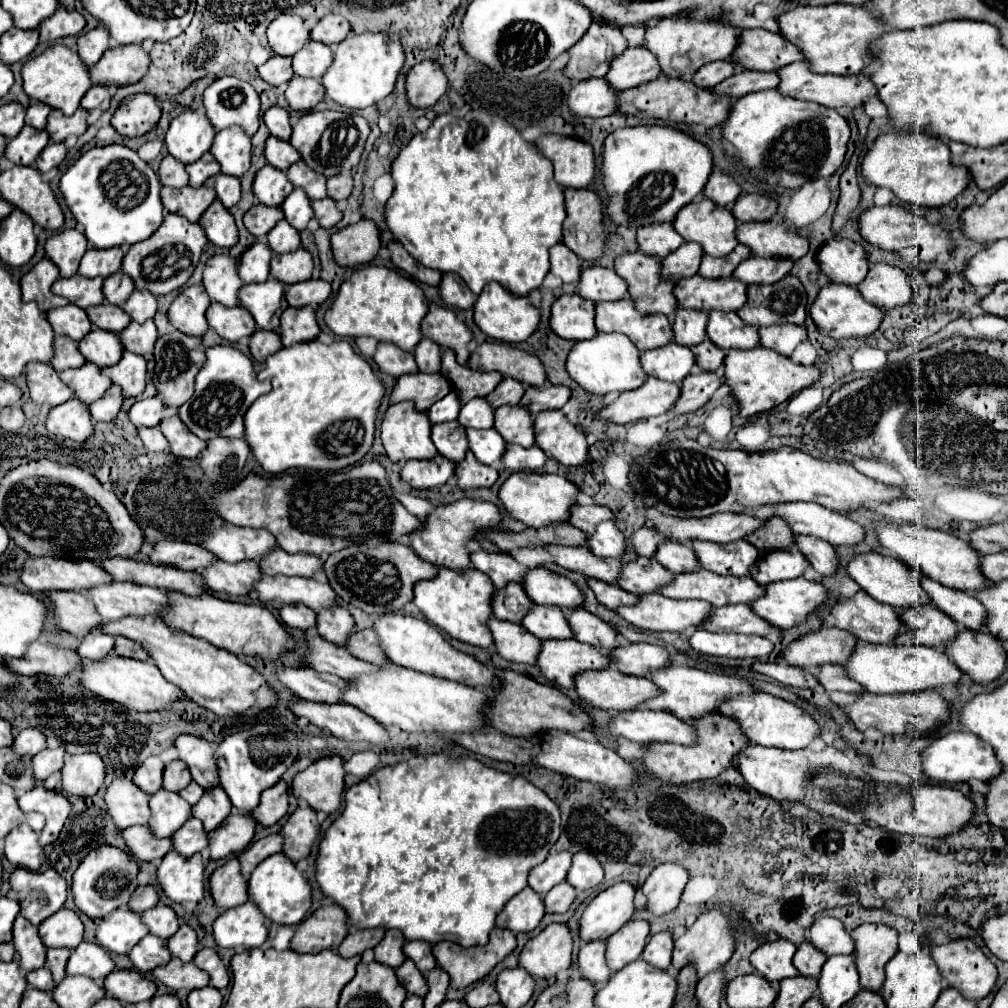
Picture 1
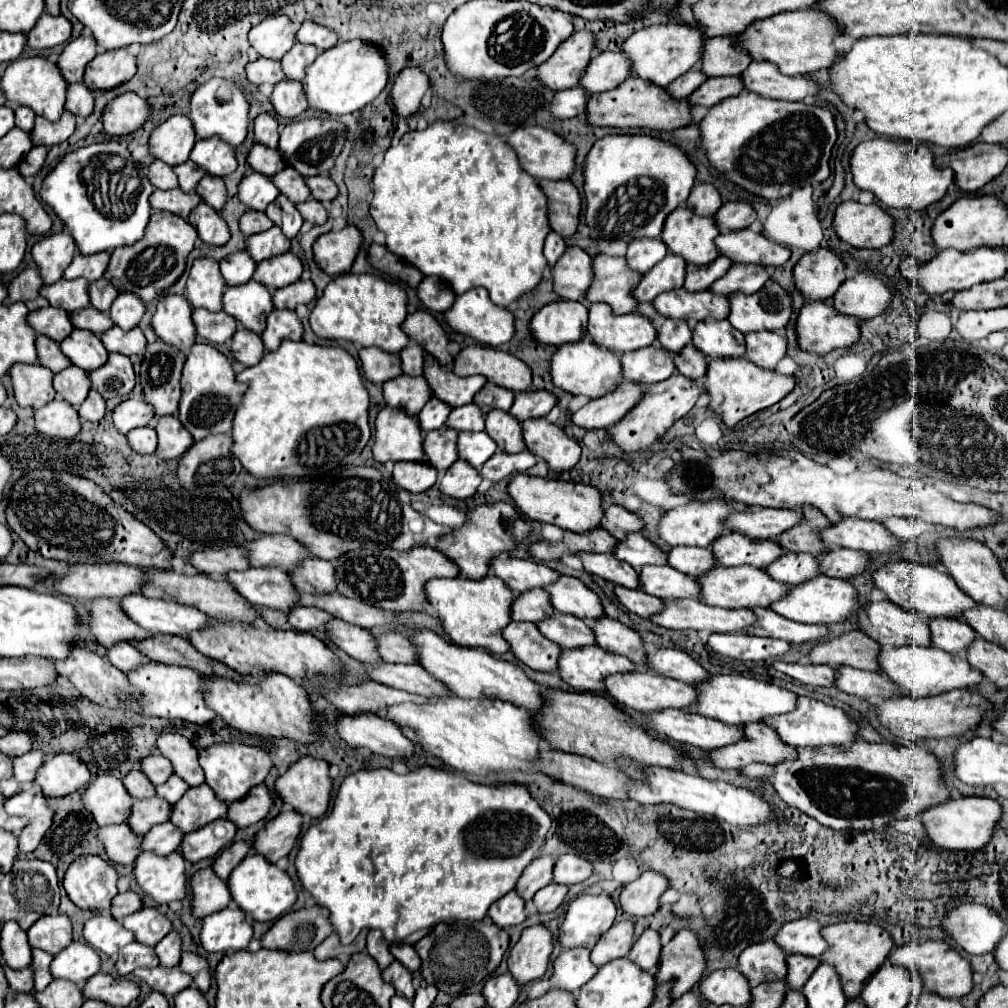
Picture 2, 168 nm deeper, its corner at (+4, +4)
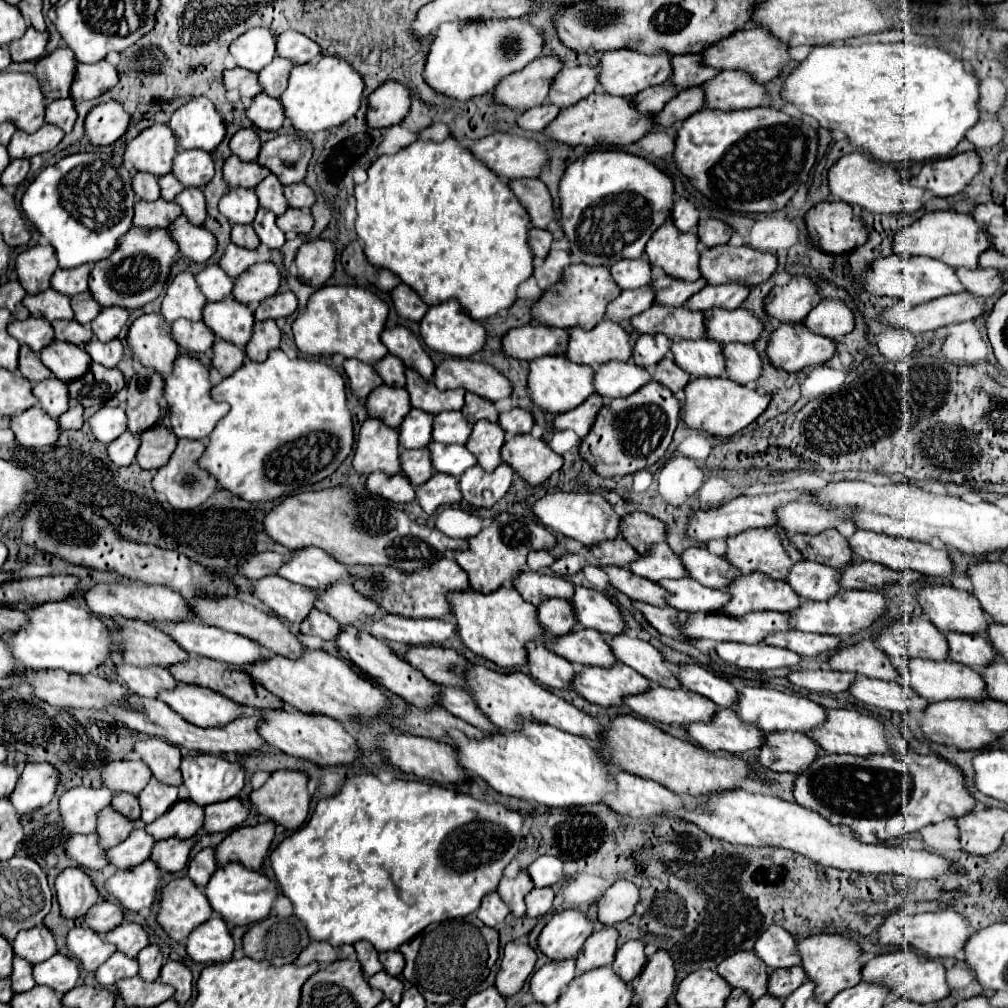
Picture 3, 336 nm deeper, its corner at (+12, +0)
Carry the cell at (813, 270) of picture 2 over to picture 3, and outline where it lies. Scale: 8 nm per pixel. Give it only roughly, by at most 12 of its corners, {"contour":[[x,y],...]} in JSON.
{"contour":[[794,276],[774,286],[764,310],[778,322],[802,322],[816,284]]}

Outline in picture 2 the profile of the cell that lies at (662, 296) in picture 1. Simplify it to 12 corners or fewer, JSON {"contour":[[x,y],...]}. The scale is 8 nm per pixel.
{"contour":[[598,254],[588,302],[636,312],[642,274],[626,258]]}

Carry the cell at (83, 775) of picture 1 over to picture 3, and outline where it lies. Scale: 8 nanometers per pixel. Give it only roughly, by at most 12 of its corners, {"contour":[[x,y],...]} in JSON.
{"contour":[[26,764],[10,802],[18,814],[46,806],[58,786],[50,764]]}

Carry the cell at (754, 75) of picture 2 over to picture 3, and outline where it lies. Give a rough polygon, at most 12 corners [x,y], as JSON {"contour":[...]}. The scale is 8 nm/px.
{"contour":[[718,72],[702,84],[704,108],[742,110],[768,100],[744,72]]}

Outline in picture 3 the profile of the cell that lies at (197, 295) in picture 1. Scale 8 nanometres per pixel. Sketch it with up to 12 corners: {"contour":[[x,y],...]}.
{"contour":[[160,314],[136,318],[126,342],[162,378],[178,348]]}

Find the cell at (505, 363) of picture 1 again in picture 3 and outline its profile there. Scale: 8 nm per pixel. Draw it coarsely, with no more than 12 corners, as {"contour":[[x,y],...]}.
{"contour":[[466,358],[442,360],[438,390],[464,388],[490,402],[512,384],[492,366]]}

